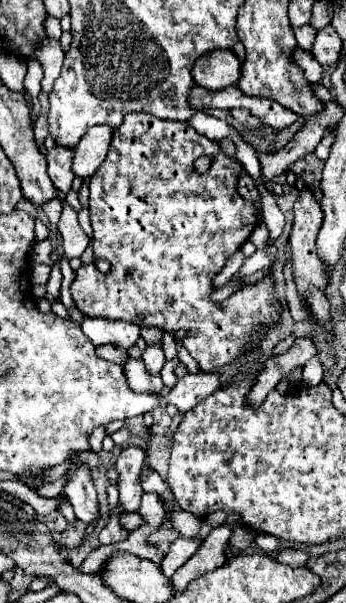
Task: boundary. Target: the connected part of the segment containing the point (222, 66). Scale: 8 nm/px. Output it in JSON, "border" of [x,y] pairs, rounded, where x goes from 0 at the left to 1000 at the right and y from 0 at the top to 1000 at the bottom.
{"border":[[[610,83],[564,103],[552,123],[564,123],[564,136],[587,146],[650,146],[685,139],[697,126],[697,100],[673,83]]]}

